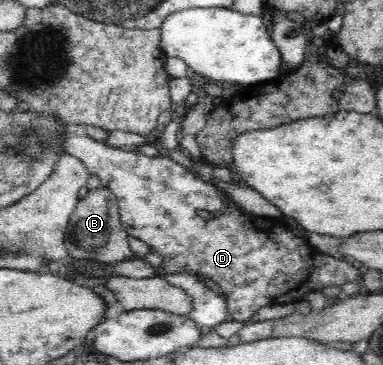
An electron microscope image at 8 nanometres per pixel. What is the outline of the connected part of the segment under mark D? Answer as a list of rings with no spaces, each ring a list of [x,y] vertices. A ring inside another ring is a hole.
[[[65,129],[60,134],[62,134],[62,143],[60,143],[60,146],[62,146],[62,153],[70,154],[80,159],[82,163],[85,163],[89,173],[92,175],[98,175],[103,187],[109,189],[118,198],[122,226],[124,226],[124,230],[126,230],[128,235],[142,239],[144,243],[148,243],[148,245],[152,247],[153,251],[158,251],[158,253],[164,257],[163,265],[160,266],[161,273],[174,273],[174,271],[178,271],[180,267],[187,267],[187,269],[189,269],[189,271],[194,275],[197,275],[198,278],[204,277],[204,275],[210,277],[214,283],[219,285],[222,293],[227,299],[227,311],[229,312],[230,319],[246,321],[246,319],[250,319],[250,317],[252,317],[260,307],[277,303],[287,304],[289,302],[300,301],[300,299],[305,299],[311,291],[321,291],[321,289],[326,287],[326,285],[339,286],[342,285],[342,283],[348,283],[348,281],[356,281],[358,275],[360,275],[358,269],[354,268],[352,264],[350,264],[350,261],[347,261],[346,259],[336,259],[329,254],[324,254],[318,249],[313,248],[308,243],[308,240],[304,238],[304,235],[300,234],[296,229],[290,229],[277,218],[254,216],[242,212],[242,210],[224,210],[222,197],[218,194],[218,191],[214,186],[212,186],[212,184],[208,184],[208,182],[196,178],[192,173],[190,173],[190,171],[187,171],[183,166],[180,166],[180,164],[176,163],[176,161],[170,159],[166,155],[162,154],[157,157],[150,157],[142,155],[138,151],[132,152],[131,149],[112,148],[104,142],[90,138],[90,136],[70,134],[66,132]],[[208,211],[213,211],[217,216],[211,220],[206,219],[203,213]]]

